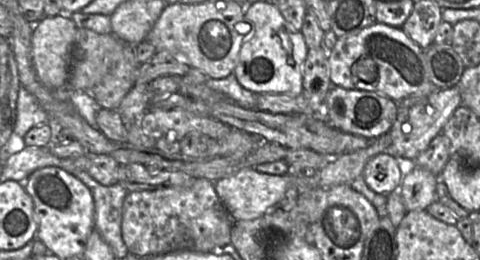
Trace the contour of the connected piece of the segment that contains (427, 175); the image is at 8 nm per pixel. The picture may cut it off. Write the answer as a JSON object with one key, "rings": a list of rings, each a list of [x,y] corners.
{"rings":[[[417,165],[402,178],[400,194],[407,212],[426,210],[437,200],[438,180],[438,176]]]}

